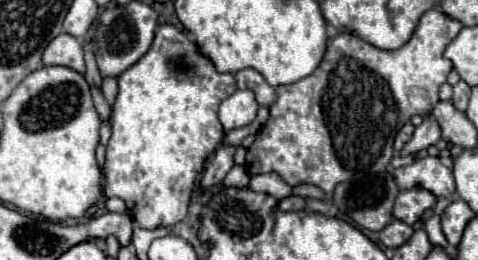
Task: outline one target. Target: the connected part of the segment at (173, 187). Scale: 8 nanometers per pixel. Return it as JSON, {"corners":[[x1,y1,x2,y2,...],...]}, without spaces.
{"corners":[[160,25,150,51,118,77,118,97,112,107,112,137,106,147,106,197,120,197,132,207,132,219,142,229,170,227,184,219,204,161,222,139,224,129,218,121,218,105,236,91,232,73,218,73,210,59,202,57,196,43,174,25]]}

